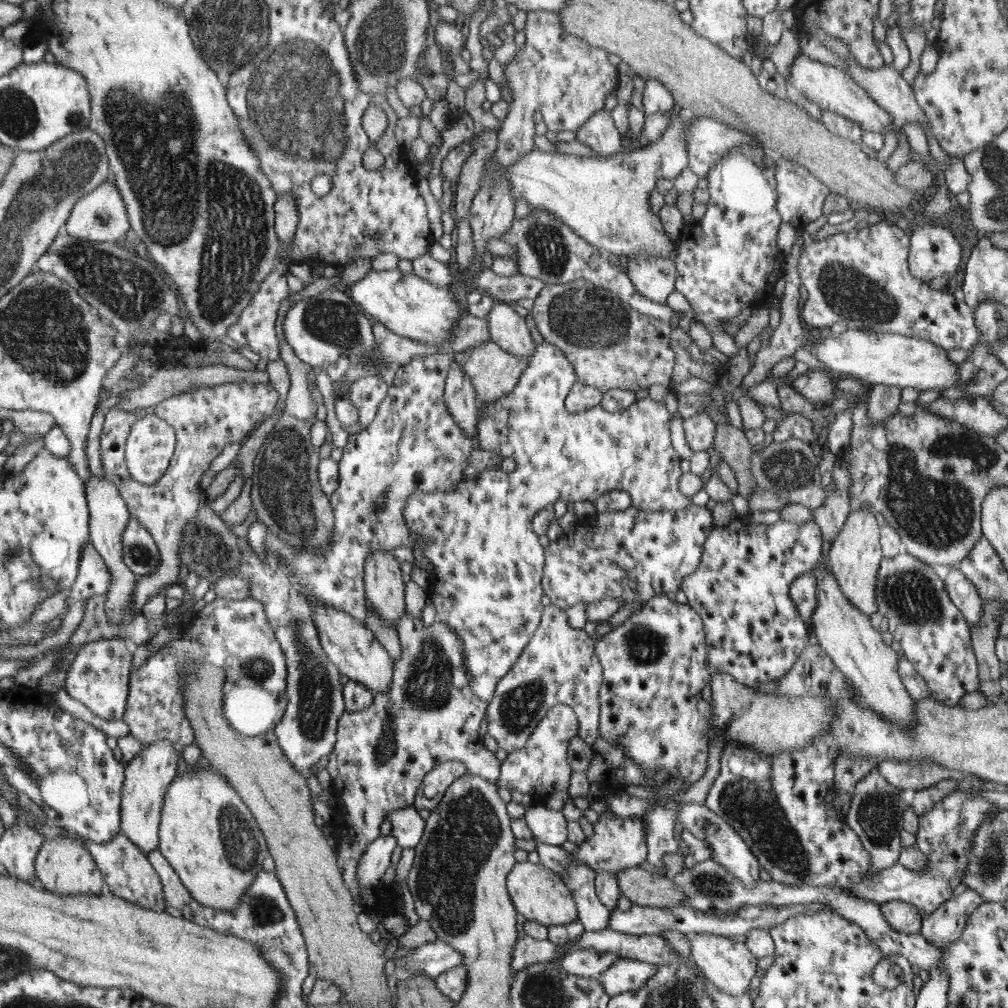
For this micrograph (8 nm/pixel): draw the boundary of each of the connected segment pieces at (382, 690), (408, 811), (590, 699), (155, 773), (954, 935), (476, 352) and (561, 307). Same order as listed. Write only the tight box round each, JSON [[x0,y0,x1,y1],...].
[[311,599,394,698],[384,806,426,849],[486,605,603,752],[121,740,178,856],[922,887,985,950],[451,339,528,402],[531,279,676,394]]

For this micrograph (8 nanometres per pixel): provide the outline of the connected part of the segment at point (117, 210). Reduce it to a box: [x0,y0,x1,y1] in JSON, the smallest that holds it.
[65,180,132,244]

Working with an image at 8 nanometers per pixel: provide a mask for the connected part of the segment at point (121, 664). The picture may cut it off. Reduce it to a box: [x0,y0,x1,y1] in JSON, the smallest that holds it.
[64,637,133,719]

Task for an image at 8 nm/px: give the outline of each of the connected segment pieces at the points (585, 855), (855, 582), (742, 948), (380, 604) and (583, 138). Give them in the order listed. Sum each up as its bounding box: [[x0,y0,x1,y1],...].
[[571,803,649,872],[829,504,882,617],[690,934,761,996],[365,551,405,627],[576,109,621,158]]

